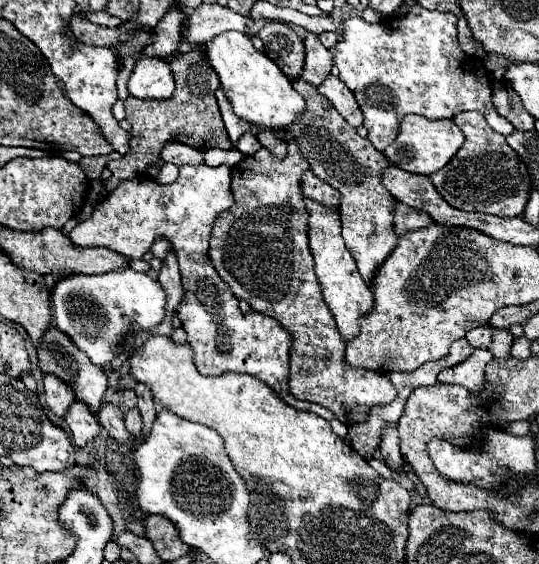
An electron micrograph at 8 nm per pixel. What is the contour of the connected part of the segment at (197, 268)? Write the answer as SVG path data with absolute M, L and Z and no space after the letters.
M208 165L182 167L180 177L170 185L160 185L158 181L154 181L146 175L140 175L140 177L134 177L134 179L120 181L120 185L108 197L104 197L98 203L94 213L86 221L80 221L68 233L68 237L72 239L74 245L80 245L80 247L106 247L106 249L112 249L116 253L122 253L128 259L140 259L148 251L152 241L156 237L164 235L172 243L172 249L178 255L182 287L184 287L184 297L178 305L178 317L182 321L182 327L188 333L188 343L194 347L198 371L202 375L222 375L226 371L252 375L252 377L264 381L266 385L270 385L294 409L314 411L316 415L324 417L340 437L346 437L348 427L344 423L340 423L330 409L326 409L322 405L316 405L316 403L310 403L310 401L298 401L290 395L290 391L288 391L290 333L278 321L270 319L268 315L256 313L252 309L248 313L242 313L240 307L238 307L238 299L230 291L228 283L224 283L220 279L220 275L216 273L216 269L210 261L208 239L210 239L214 219L218 217L218 213L222 213L224 209L230 209L232 205L234 205L234 195L230 195L230 167L228 165L220 165L220 167L208 167Z

